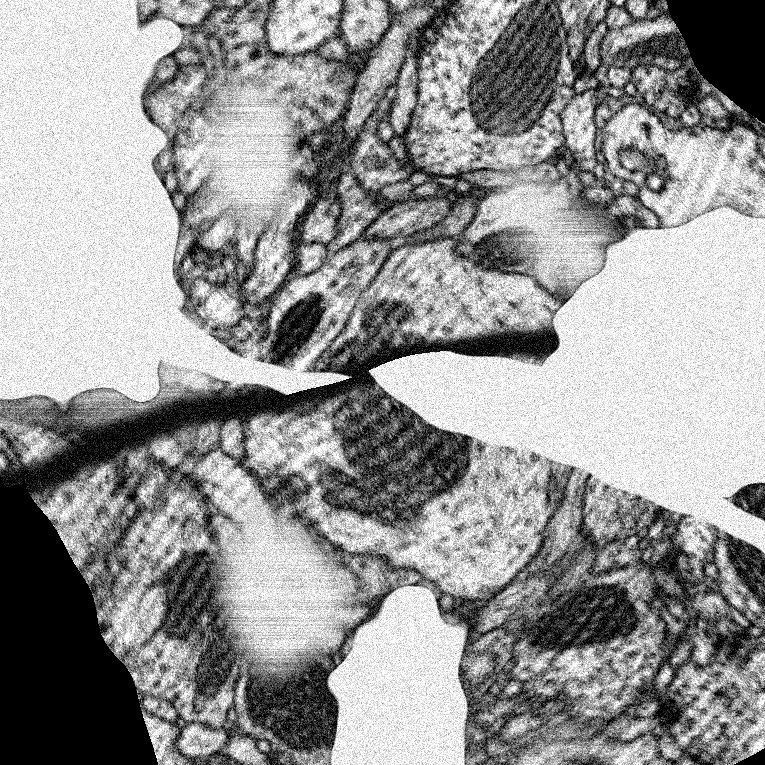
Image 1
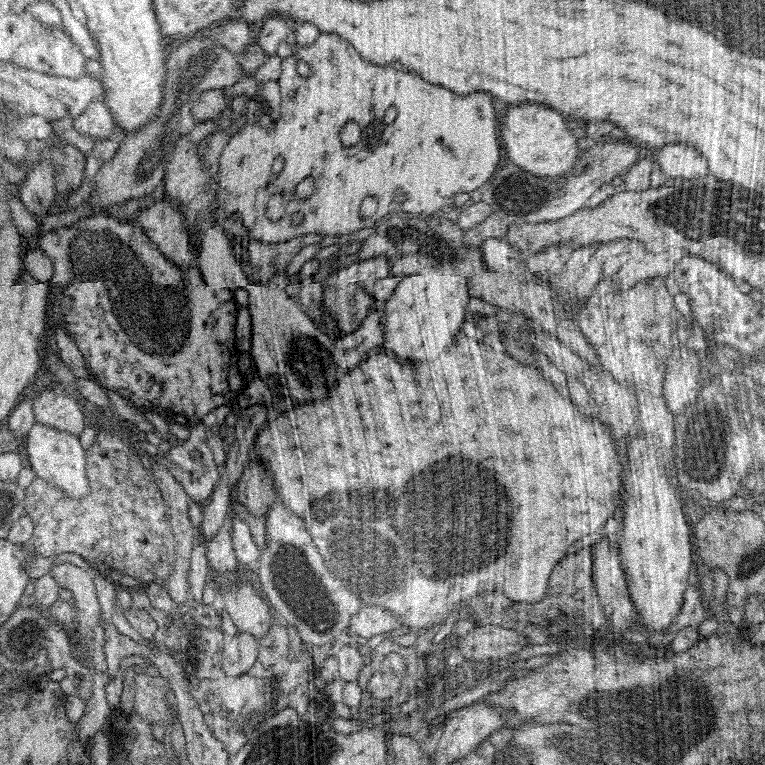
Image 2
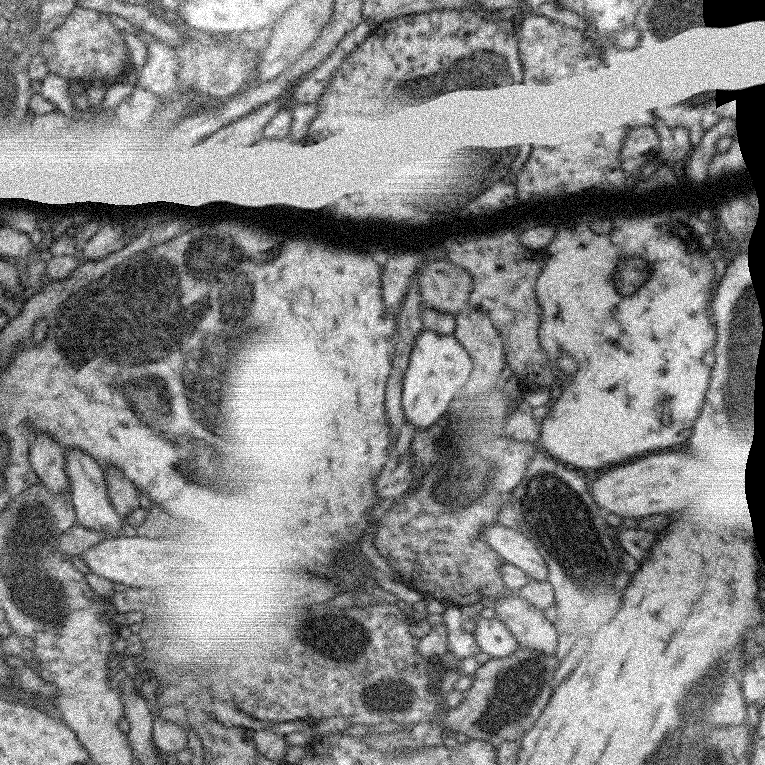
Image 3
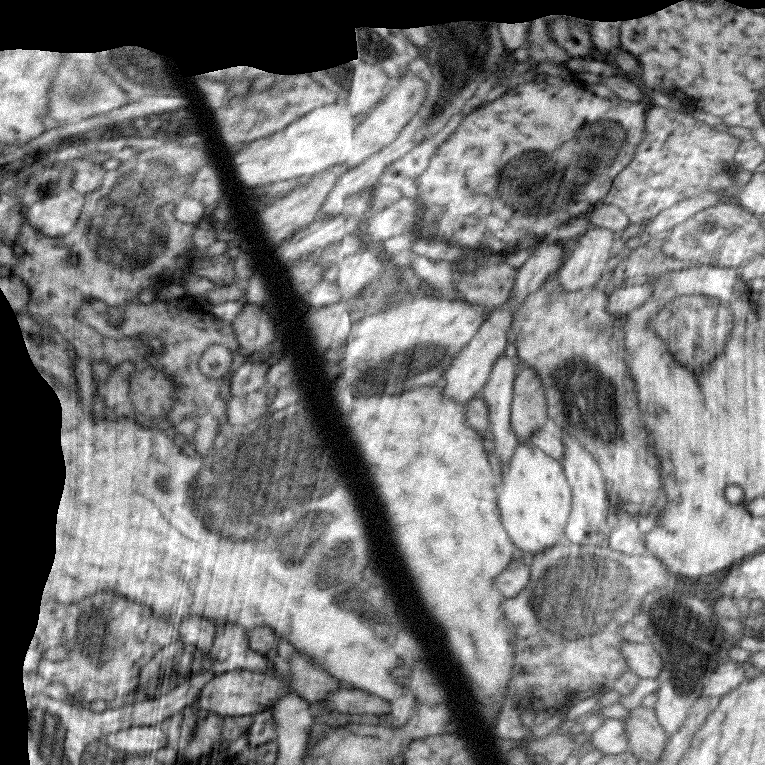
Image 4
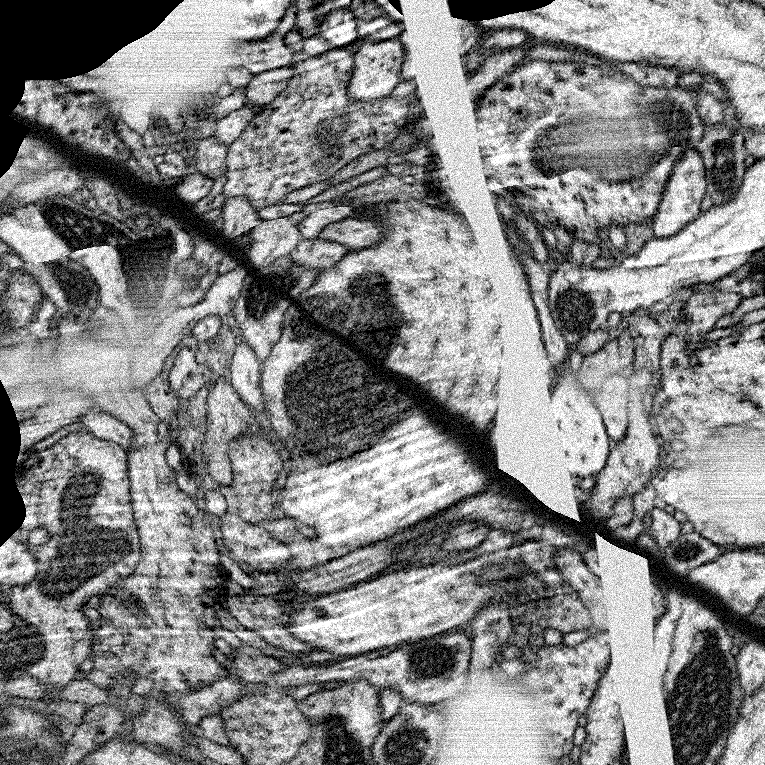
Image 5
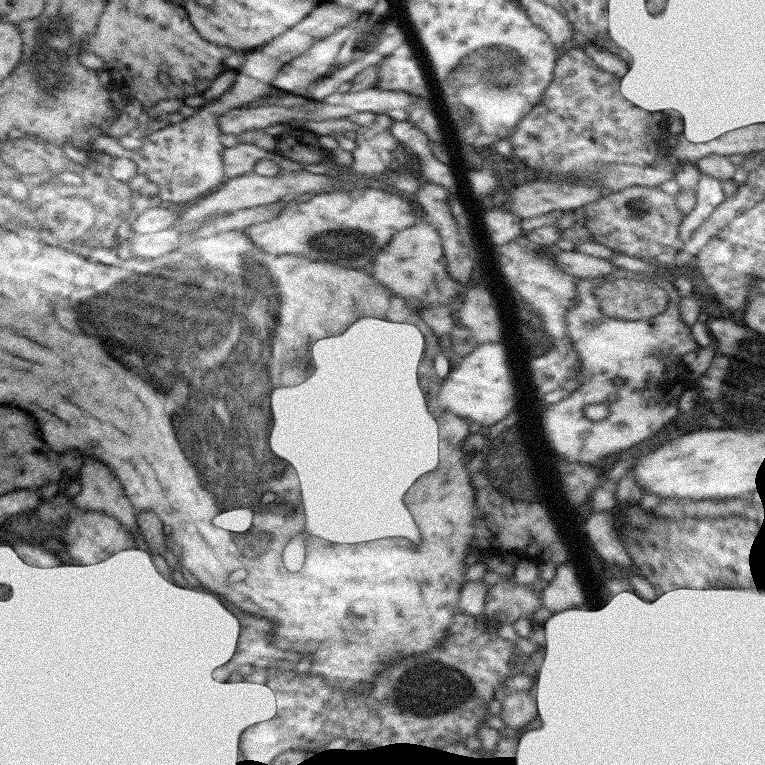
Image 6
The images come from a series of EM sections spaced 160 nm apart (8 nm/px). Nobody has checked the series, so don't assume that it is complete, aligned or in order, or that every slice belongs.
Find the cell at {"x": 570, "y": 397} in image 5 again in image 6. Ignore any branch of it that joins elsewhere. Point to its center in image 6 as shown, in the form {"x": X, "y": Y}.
{"x": 492, "y": 380}

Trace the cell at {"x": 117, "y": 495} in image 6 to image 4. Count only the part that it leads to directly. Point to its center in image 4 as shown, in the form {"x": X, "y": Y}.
{"x": 193, "y": 630}

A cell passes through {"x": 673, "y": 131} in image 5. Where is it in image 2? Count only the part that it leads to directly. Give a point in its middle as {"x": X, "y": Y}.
{"x": 199, "y": 64}

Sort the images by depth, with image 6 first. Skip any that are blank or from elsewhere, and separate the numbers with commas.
6, 4, 3, 1, 2, 5

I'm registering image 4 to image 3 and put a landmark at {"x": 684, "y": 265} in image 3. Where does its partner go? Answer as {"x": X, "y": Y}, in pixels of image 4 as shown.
{"x": 746, "y": 313}

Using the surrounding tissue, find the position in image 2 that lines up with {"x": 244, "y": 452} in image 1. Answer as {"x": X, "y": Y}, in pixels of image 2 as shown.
{"x": 431, "y": 661}

